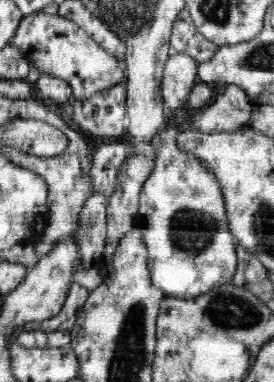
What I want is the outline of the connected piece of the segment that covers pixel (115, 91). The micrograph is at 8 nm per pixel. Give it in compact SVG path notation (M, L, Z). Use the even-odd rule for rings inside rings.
M123 81L112 89L96 92L82 100L82 114L86 118L79 126L87 136L93 136L99 143L123 139L127 123L126 88L127 83Z

